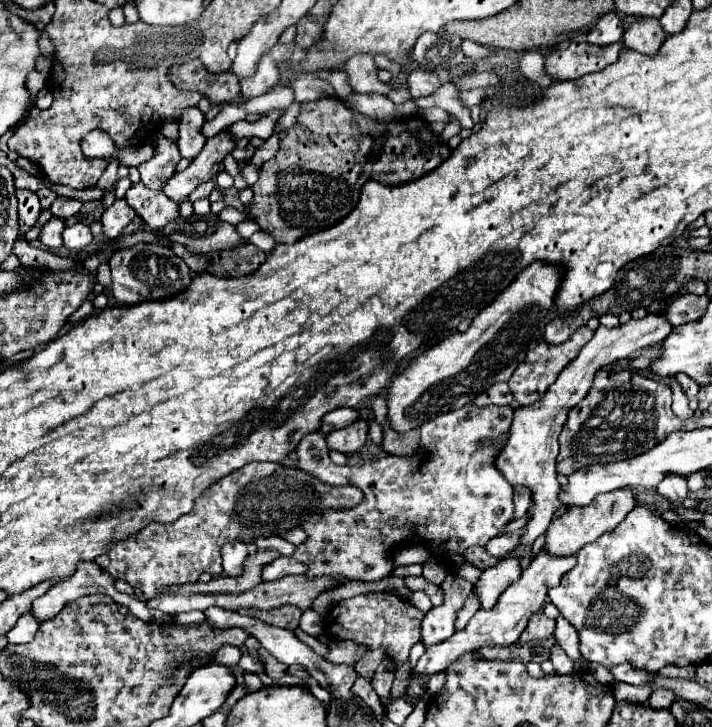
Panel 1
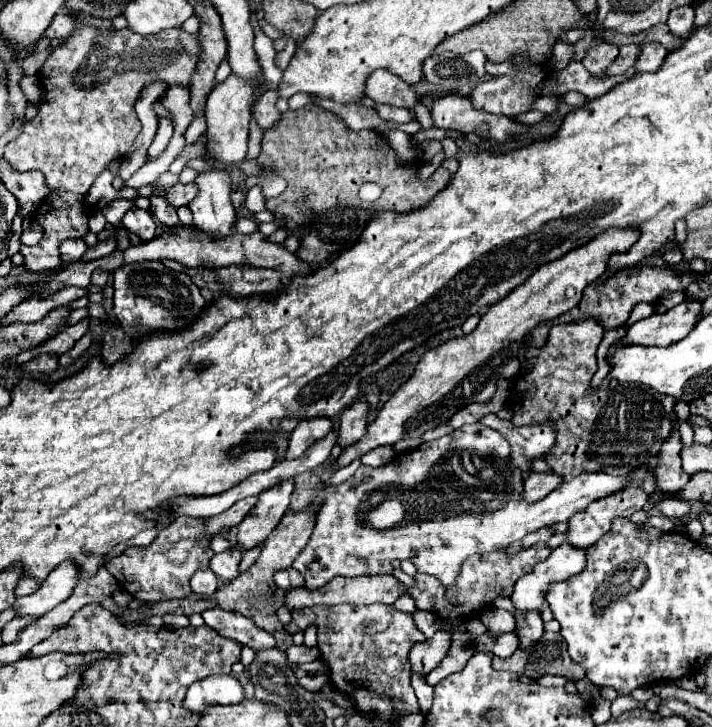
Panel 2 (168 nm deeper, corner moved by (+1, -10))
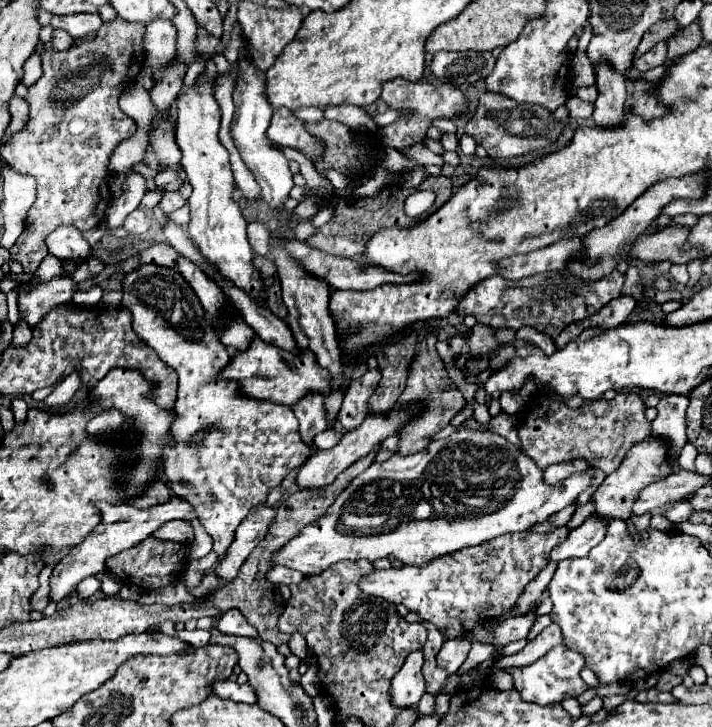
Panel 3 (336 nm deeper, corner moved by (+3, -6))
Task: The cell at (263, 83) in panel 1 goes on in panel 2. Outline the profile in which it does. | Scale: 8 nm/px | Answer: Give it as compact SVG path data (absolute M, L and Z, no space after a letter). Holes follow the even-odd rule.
M267 90L255 104L253 104L253 120L263 128L269 130L273 126L277 126L277 122L281 120L281 112L277 110L275 102L277 102L279 94L275 90Z

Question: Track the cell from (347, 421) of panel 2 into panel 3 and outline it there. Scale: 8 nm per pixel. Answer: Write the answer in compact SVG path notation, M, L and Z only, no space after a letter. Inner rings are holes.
M369 370L365 376L361 376L359 380L353 380L343 396L343 404L341 410L337 414L337 422L345 428L345 430L355 430L361 426L361 422L367 416L367 404L371 394L375 392L377 384L379 384L379 370Z

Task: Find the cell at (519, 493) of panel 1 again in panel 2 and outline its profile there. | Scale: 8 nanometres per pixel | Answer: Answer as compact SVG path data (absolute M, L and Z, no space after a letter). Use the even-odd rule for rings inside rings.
M531 472L527 478L525 478L525 500L527 502L537 502L541 498L545 498L545 494L553 492L559 484L561 484L561 476L557 476L555 472L549 472L549 474L535 474Z

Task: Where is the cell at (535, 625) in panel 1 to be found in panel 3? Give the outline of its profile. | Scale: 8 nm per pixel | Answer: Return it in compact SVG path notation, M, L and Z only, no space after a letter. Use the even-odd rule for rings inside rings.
M529 612L529 614L523 614L523 616L515 616L515 618L509 618L501 624L493 624L491 630L493 634L489 634L489 628L483 626L477 634L473 634L473 638L477 642L493 642L497 646L497 650L501 652L503 646L507 646L509 642L517 642L517 640L523 640L527 638L529 630L533 628L537 616L535 612Z

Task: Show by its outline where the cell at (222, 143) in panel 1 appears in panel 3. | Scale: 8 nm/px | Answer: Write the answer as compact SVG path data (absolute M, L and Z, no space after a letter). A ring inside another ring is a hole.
M167 192L163 198L161 198L161 208L163 208L163 212L165 214L171 214L173 210L177 210L177 208L181 208L181 206L185 206L187 204L187 200L179 194L179 192Z

